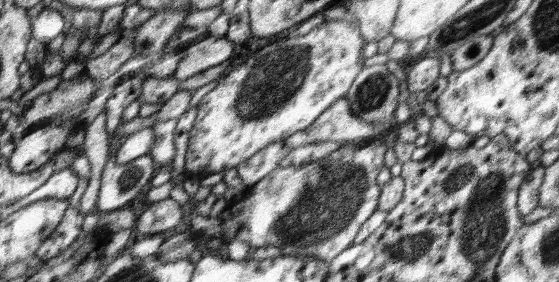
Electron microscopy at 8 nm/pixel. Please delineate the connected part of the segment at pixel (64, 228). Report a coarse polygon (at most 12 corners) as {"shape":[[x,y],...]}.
{"shape":[[79,179],[60,225],[34,254],[48,261],[80,237],[85,214],[78,203],[88,179]]}

